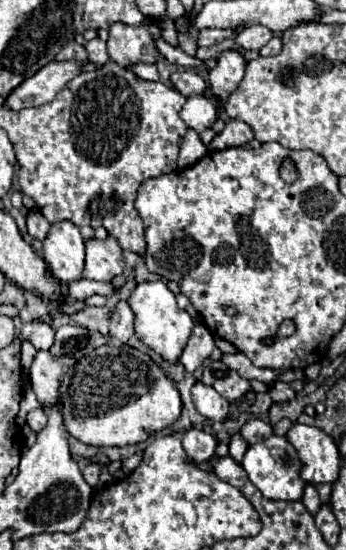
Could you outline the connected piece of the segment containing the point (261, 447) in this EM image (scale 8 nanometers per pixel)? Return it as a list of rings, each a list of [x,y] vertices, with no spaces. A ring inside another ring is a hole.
[[[270,436],[264,442],[258,442],[254,446],[248,448],[244,460],[242,460],[242,468],[246,470],[250,482],[264,494],[264,498],[270,500],[300,500],[306,488],[306,482],[300,478],[300,468],[302,462],[298,458],[298,452],[294,450],[294,446],[286,440],[286,436]],[[272,448],[282,448],[284,450],[284,462],[278,462],[272,456]]]

